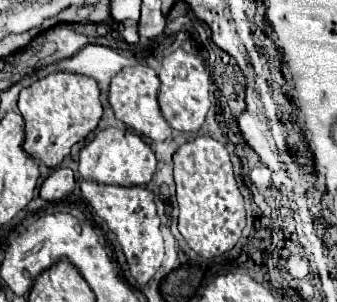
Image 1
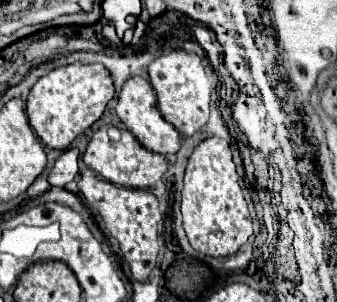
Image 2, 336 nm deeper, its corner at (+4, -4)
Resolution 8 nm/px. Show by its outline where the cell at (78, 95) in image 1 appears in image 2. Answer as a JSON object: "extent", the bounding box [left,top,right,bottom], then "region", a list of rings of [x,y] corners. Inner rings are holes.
{"extent":[26,62,114,150],"region":[[[74,62],[62,68],[54,68],[46,76],[42,76],[28,94],[26,100],[28,122],[44,146],[66,150],[78,134],[82,134],[102,116],[112,96],[114,84],[108,70],[102,64]]]}

